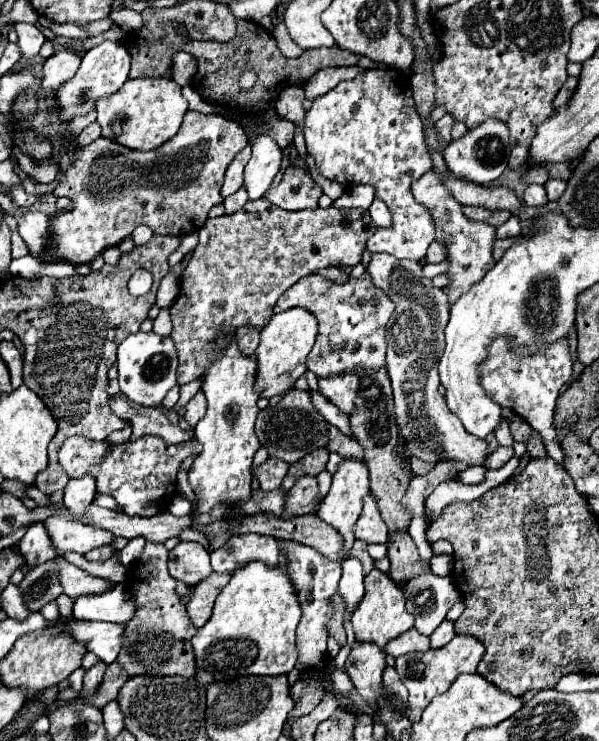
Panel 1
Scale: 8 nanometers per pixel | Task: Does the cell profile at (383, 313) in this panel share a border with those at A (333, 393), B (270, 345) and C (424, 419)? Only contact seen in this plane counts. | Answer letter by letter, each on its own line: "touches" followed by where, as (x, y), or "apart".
A: touches (339, 374)
B: touches (317, 328)
C: touches (390, 315)

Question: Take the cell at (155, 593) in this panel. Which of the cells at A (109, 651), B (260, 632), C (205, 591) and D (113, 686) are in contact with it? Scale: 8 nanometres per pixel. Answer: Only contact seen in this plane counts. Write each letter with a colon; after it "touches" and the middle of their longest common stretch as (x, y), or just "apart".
A: touches (122, 641)
B: touches (194, 652)
C: touches (190, 618)
D: touches (123, 668)

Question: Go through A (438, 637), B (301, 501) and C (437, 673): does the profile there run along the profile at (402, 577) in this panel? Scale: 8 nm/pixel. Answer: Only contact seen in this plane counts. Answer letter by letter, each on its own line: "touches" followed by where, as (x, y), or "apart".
A: apart
B: apart
C: apart

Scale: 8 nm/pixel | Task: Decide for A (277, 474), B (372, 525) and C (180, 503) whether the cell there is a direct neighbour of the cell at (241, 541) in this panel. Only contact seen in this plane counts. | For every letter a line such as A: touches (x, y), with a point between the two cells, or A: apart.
A: apart
B: apart
C: apart

